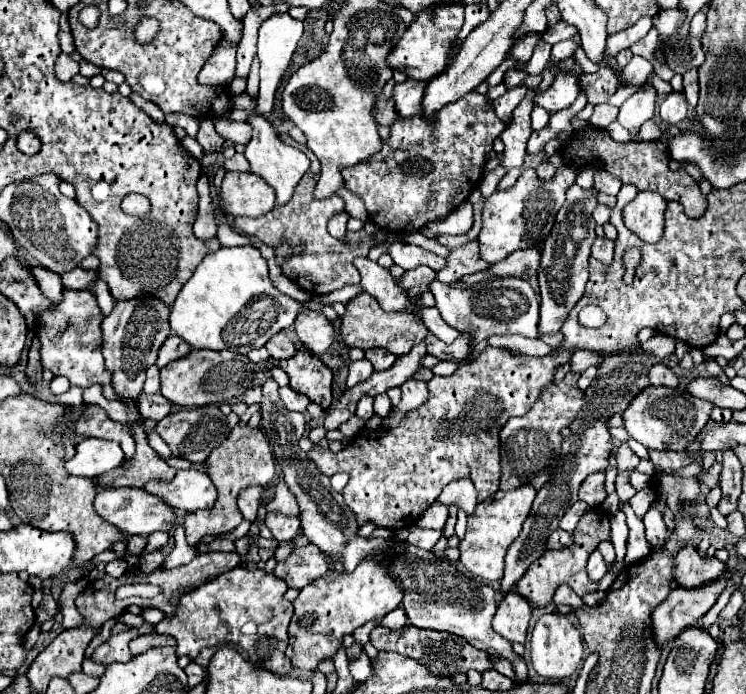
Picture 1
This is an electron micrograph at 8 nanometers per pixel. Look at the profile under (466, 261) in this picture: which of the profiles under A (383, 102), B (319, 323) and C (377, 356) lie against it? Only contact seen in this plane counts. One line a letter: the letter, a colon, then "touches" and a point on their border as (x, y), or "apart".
A: apart
B: apart
C: apart

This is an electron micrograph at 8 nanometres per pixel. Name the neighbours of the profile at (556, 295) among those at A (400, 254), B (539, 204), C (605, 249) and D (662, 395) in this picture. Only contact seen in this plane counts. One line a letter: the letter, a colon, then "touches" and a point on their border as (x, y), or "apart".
A: apart
B: touches (556, 214)
C: touches (591, 246)
D: apart

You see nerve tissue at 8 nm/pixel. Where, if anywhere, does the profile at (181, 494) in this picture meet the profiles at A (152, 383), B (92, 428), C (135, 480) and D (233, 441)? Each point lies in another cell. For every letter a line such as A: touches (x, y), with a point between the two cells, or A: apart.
A: apart
B: apart
C: touches (160, 480)
D: touches (216, 495)

